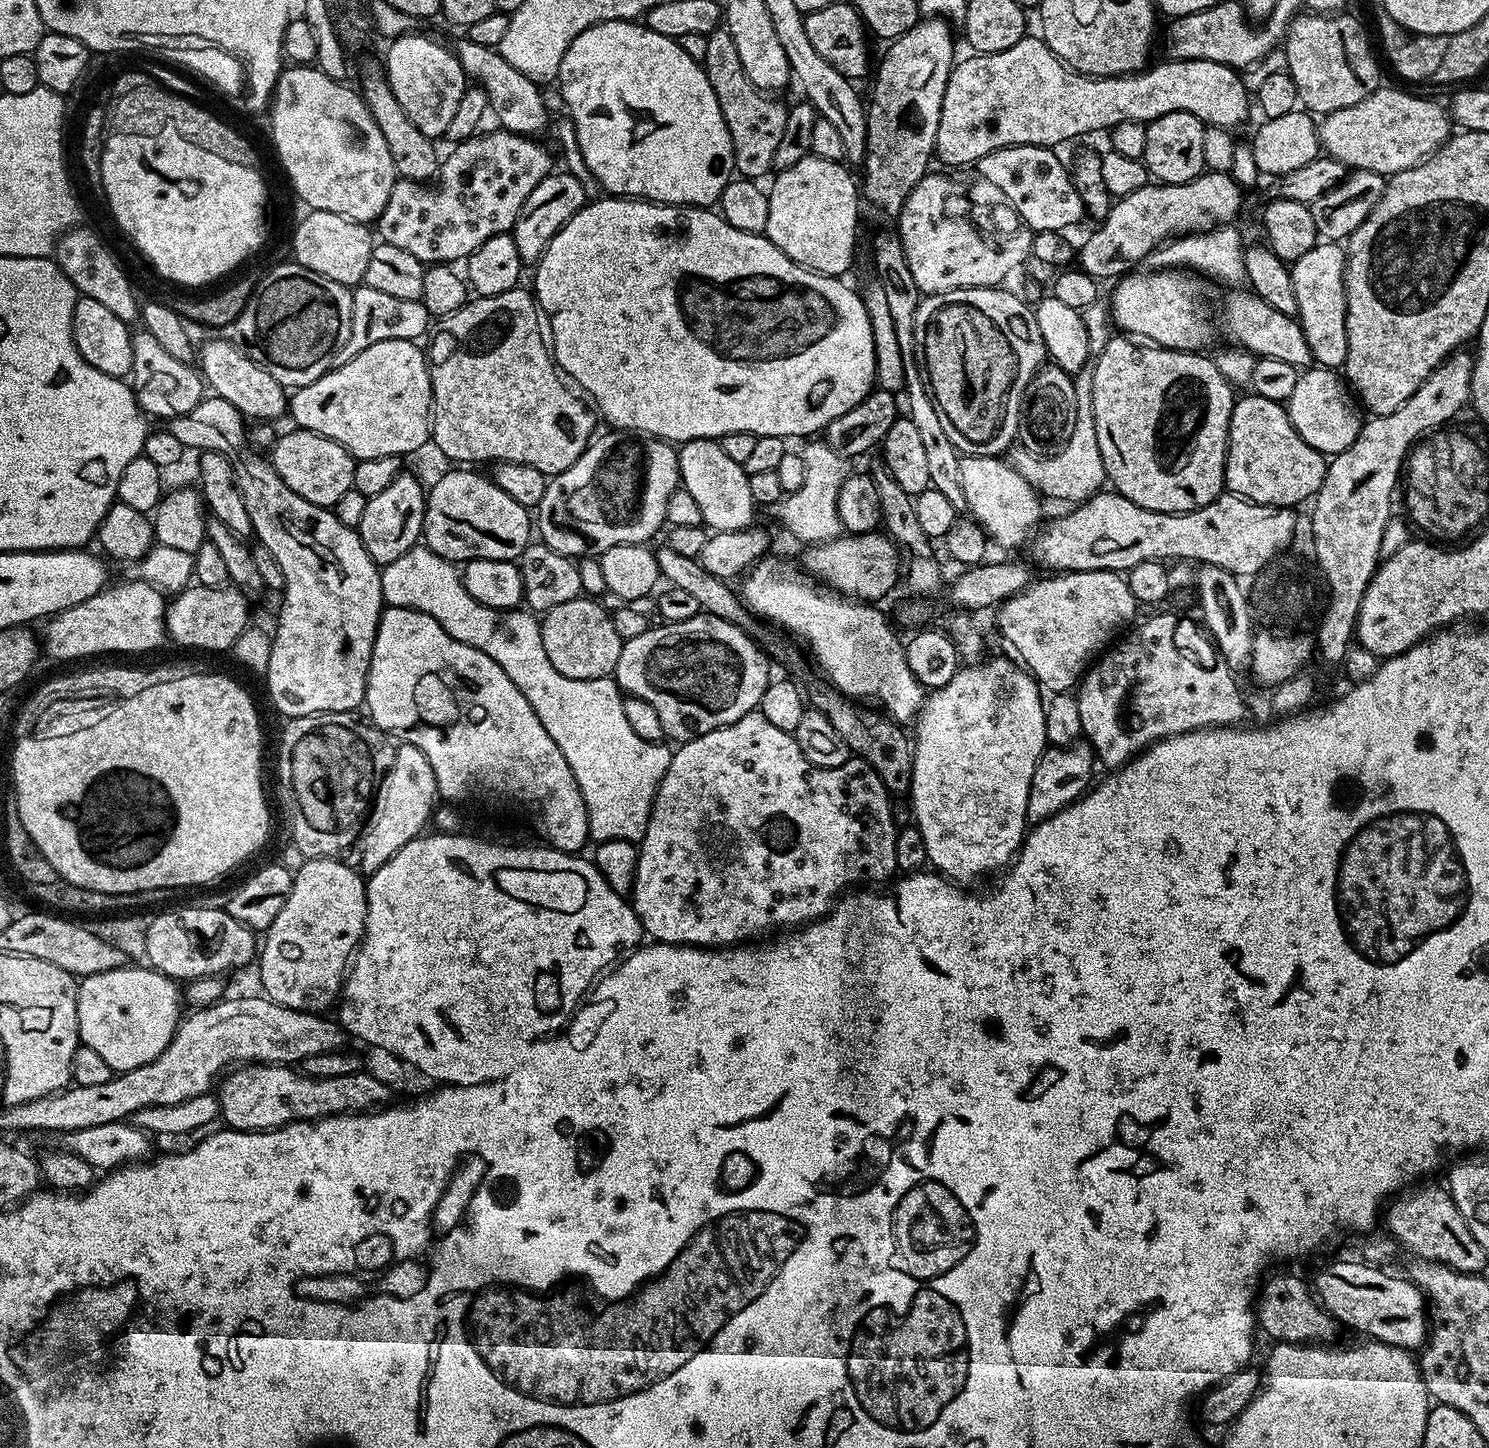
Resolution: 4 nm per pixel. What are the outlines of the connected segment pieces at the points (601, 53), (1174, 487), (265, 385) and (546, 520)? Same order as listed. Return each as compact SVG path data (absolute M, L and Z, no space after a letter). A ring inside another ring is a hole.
M615 20L602 22L598 26L583 28L582 34L573 36L570 50L564 52L558 77L558 87L564 99L566 112L572 115L574 139L582 150L582 158L590 170L593 181L605 188L608 196L623 196L634 200L652 200L656 204L678 204L681 206L712 206L717 203L722 190L734 179L736 163L734 150L730 142L730 130L722 118L714 86L710 86L708 75L703 70L701 61L690 58L682 50L679 42L666 38L666 34L654 34L647 24L636 20Z
M1116 334L1109 339L1106 347L1095 357L1096 364L1092 369L1092 413L1094 414L1094 430L1098 434L1098 450L1102 450L1105 477L1111 487L1122 493L1130 502L1155 512L1193 512L1218 498L1225 491L1224 463L1228 453L1228 427L1232 417L1234 403L1233 385L1218 370L1215 359L1207 360L1199 351L1180 352L1177 348L1161 348L1137 342L1124 334Z
M231 339L212 340L201 352L199 349L198 368L202 373L203 379L206 381L207 387L211 389L215 395L226 398L226 402L230 402L230 406L237 408L245 418L252 419L253 416L253 421L256 422L276 422L276 419L278 419L283 412L285 415L285 413L289 411L290 396L284 385L279 384L265 368L255 364L239 346L232 343Z
M608 430L605 436L597 435L581 456L566 470L549 479L546 494L535 513L538 536L550 550L569 558L588 558L610 550L610 546L648 544L651 536L666 524L666 505L670 494L681 487L678 452L669 441L654 436L641 438L623 430Z

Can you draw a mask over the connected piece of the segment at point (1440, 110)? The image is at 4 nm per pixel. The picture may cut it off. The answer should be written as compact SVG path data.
M1387 86L1377 88L1374 94L1362 98L1362 102L1354 102L1354 106L1346 106L1346 110L1327 113L1318 124L1320 147L1327 155L1342 162L1345 169L1376 172L1385 178L1393 176L1395 172L1410 170L1414 165L1433 156L1446 143L1453 128L1449 109L1445 105L1443 108L1436 100L1411 96L1400 88Z

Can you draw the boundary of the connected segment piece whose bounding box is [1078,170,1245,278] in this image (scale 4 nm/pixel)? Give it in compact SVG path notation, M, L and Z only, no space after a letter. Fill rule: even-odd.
M1205 170L1185 184L1150 182L1142 190L1134 190L1134 194L1126 194L1113 203L1107 218L1095 225L1084 245L1079 245L1079 267L1087 276L1097 278L1119 278L1131 273L1169 238L1231 225L1244 204L1243 195L1236 179L1227 172Z

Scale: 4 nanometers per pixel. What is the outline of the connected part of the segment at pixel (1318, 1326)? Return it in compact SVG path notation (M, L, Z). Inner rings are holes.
M1273 1271L1259 1285L1258 1295L1254 1301L1259 1331L1261 1333L1264 1331L1272 1339L1272 1342L1283 1342L1285 1344L1312 1346L1317 1342L1335 1341L1332 1339L1336 1336L1338 1325L1332 1319L1332 1315L1321 1306L1320 1301L1310 1291L1309 1285L1307 1288L1298 1277L1291 1276L1288 1272L1275 1272Z

